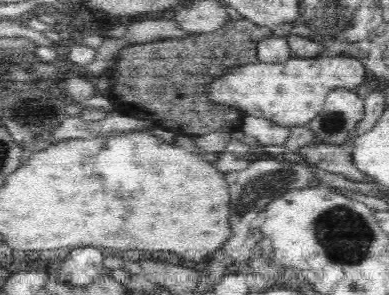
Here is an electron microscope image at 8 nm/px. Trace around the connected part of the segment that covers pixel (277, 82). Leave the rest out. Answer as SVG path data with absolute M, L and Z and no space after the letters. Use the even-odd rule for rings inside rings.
M292 56L281 63L259 61L233 68L208 86L206 98L212 104L226 104L248 116L266 118L281 126L292 127L311 122L321 112L326 96L333 89L356 91L360 84L372 82L365 65L350 56Z

